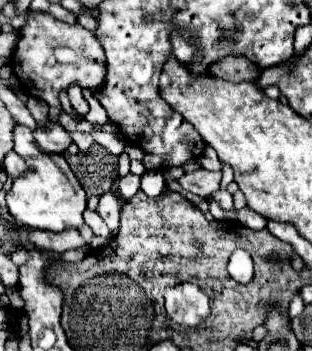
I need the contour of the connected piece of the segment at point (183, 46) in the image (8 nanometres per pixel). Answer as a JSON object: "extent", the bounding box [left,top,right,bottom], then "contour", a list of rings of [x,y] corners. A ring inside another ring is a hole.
{"extent":[172,32,194,62],"contour":[[[176,32],[172,34],[172,48],[174,48],[174,54],[180,62],[192,62],[194,60],[194,48]]]}

